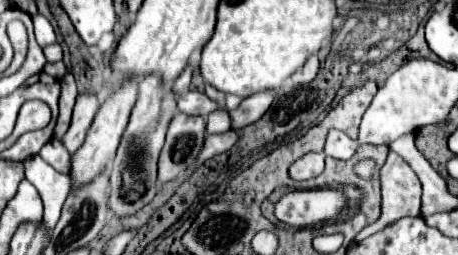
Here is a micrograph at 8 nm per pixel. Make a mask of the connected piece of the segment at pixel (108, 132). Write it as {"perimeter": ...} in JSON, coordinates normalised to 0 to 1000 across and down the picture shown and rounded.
{"perimeter":[[[290,318],[290,333],[273,333],[273,349],[264,349],[264,365],[247,365],[247,380],[229,388],[216,443],[203,467],[203,490],[199,490],[181,569],[155,608],[155,671],[151,671],[155,741],[190,733],[207,694],[216,694],[234,663],[234,639],[247,631],[295,396],[299,396],[299,318]]]}

